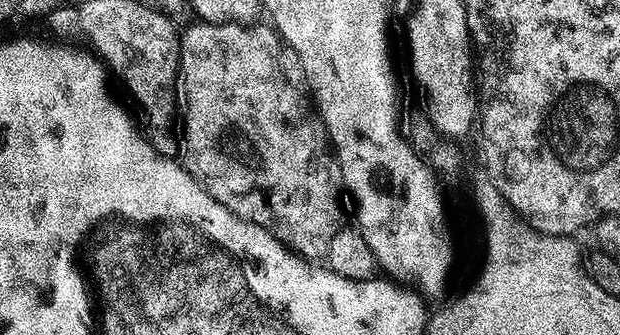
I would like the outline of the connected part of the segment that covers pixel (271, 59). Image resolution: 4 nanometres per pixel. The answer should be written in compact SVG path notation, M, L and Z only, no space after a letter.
M195 21L186 32L182 32L179 40L179 82L177 84L177 103L181 108L181 159L188 173L198 181L205 190L221 205L225 205L237 217L249 221L253 225L261 225L273 237L277 237L290 251L302 255L308 261L319 261L327 256L329 247L333 245L333 237L345 226L343 219L343 195L345 199L345 182L343 170L327 136L327 127L318 110L313 106L300 88L289 85L285 81L285 73L281 71L279 52L281 36L274 26L254 21L249 23L206 23Z

